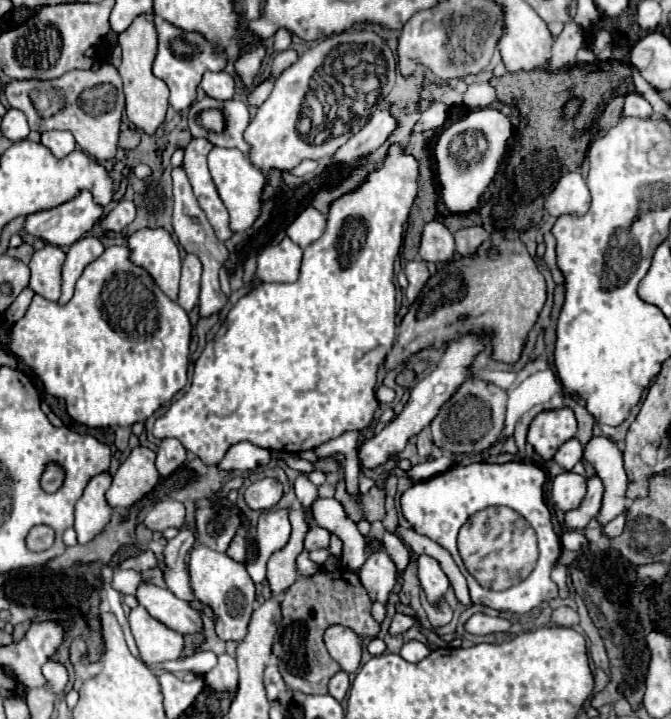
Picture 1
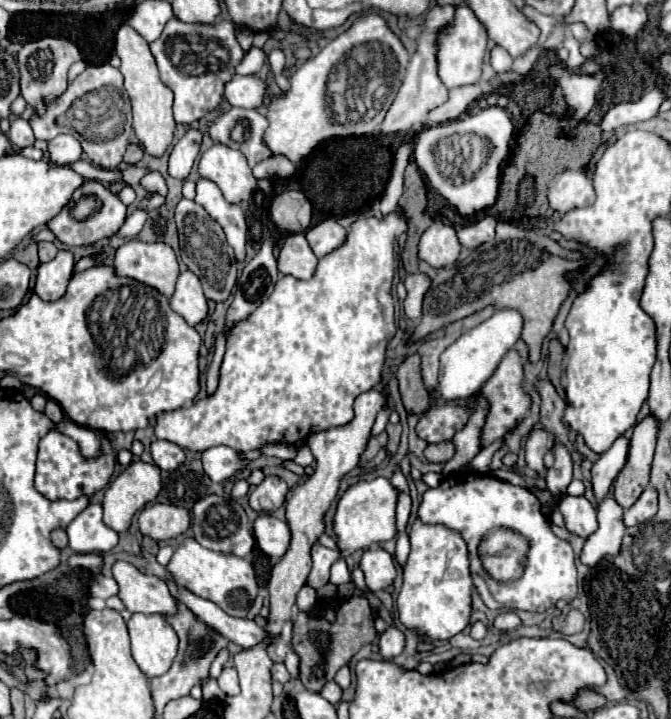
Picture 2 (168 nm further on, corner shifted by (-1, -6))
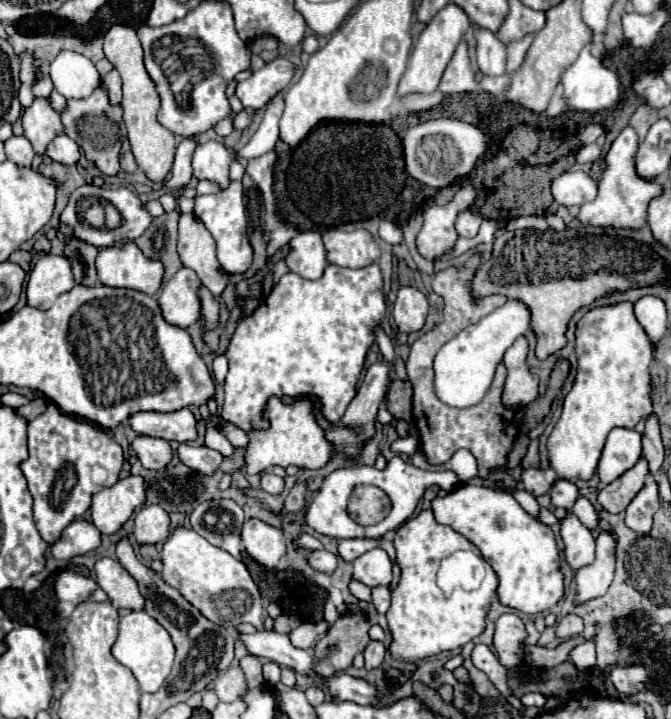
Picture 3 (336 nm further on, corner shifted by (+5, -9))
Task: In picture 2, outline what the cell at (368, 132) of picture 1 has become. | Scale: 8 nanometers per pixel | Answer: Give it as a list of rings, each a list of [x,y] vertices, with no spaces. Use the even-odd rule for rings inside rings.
[[[435,6],[427,12],[427,18],[425,18],[425,28],[419,36],[419,46],[417,46],[417,52],[413,54],[409,66],[407,66],[407,74],[403,78],[403,84],[383,120],[383,126],[381,126],[381,134],[405,134],[413,124],[417,122],[427,122],[427,116],[431,110],[439,108],[441,104],[445,104],[449,100],[449,92],[447,88],[443,86],[443,82],[439,80],[437,76],[437,58],[435,58],[435,52],[437,52],[437,46],[435,46],[435,34],[439,32],[439,28],[443,28],[445,24],[449,24],[453,20],[453,14],[455,14],[455,8],[453,6]]]

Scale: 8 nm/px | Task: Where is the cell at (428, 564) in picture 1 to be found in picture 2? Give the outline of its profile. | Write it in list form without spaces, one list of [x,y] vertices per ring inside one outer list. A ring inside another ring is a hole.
[[[415,520],[409,530],[411,552],[403,570],[403,586],[397,596],[399,618],[405,626],[415,628],[419,636],[429,640],[449,640],[457,632],[461,632],[469,624],[471,614],[471,576],[469,576],[469,560],[467,560],[467,546],[463,538],[441,524],[423,524]]]

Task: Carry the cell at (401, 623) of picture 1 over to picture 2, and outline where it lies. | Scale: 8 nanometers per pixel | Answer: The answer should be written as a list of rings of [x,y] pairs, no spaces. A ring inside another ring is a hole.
[[[389,626],[381,636],[379,636],[379,652],[383,654],[385,660],[391,660],[395,656],[399,656],[405,648],[405,634],[401,630],[397,630],[395,626]]]

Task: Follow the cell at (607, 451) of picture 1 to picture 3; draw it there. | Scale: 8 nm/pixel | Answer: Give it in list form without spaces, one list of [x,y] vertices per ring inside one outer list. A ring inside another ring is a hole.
[[[601,531],[597,539],[595,563],[583,567],[575,575],[575,605],[583,605],[595,597],[603,597],[613,581],[615,573],[615,541],[607,531]]]

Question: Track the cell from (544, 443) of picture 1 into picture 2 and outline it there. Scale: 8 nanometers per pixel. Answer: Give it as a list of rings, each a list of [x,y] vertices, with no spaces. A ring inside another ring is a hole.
[[[561,442],[553,444],[553,456],[555,456],[555,464],[553,468],[545,470],[545,484],[553,496],[561,496],[565,494],[565,488],[573,478],[571,456],[569,456],[569,450]]]

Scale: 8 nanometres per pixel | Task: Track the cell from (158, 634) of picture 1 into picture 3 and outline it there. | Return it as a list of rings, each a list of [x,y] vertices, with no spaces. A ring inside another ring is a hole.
[[[129,611],[121,617],[119,621],[119,637],[111,649],[113,657],[131,669],[133,677],[139,683],[141,693],[155,693],[161,689],[165,679],[171,673],[173,667],[173,657],[175,657],[175,645],[171,641],[171,635],[163,625],[159,625],[151,615],[145,611]]]

